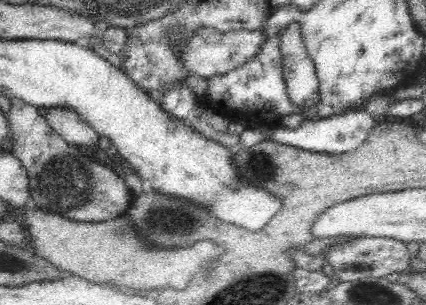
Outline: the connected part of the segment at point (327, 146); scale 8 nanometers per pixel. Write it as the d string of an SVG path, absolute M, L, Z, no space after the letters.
M363 109L349 111L335 117L321 118L315 121L301 120L292 128L274 128L259 131L246 128L241 134L239 143L234 148L250 148L261 141L275 141L283 145L290 145L313 153L340 154L347 153L359 147L367 139L369 130L375 125L374 118L369 116Z

